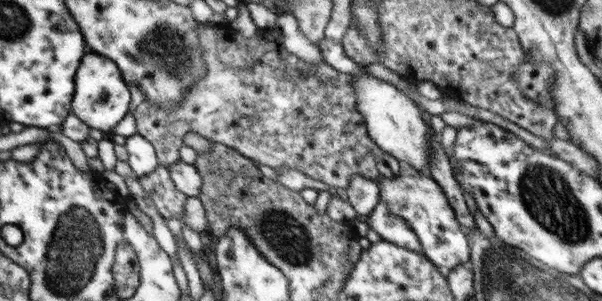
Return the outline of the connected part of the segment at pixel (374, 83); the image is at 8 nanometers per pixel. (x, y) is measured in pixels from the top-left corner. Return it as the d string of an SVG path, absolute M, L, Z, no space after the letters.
M361 75L353 77L356 107L363 115L368 130L368 135L377 146L389 154L392 154L401 164L407 163L419 172L427 173L430 177L430 136L428 125L421 119L421 109L413 100L405 95L388 81L373 77L373 75Z

